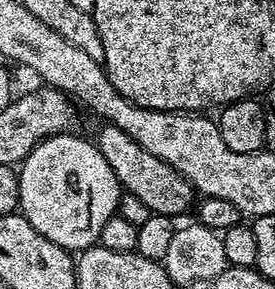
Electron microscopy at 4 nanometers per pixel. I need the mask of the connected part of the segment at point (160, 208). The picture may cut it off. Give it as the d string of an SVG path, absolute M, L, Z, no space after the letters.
M108 124L102 127L97 138L95 137L95 144L99 152L103 152L103 160L111 164L111 172L115 172L124 193L139 196L139 200L143 200L143 204L147 204L149 211L154 214L178 216L177 214L183 213L189 205L189 209L194 205L193 185L179 172L175 172L171 164L159 160L159 156L151 156L147 148L139 148L139 144L135 144L135 140L131 140L131 136L127 136L119 127Z

